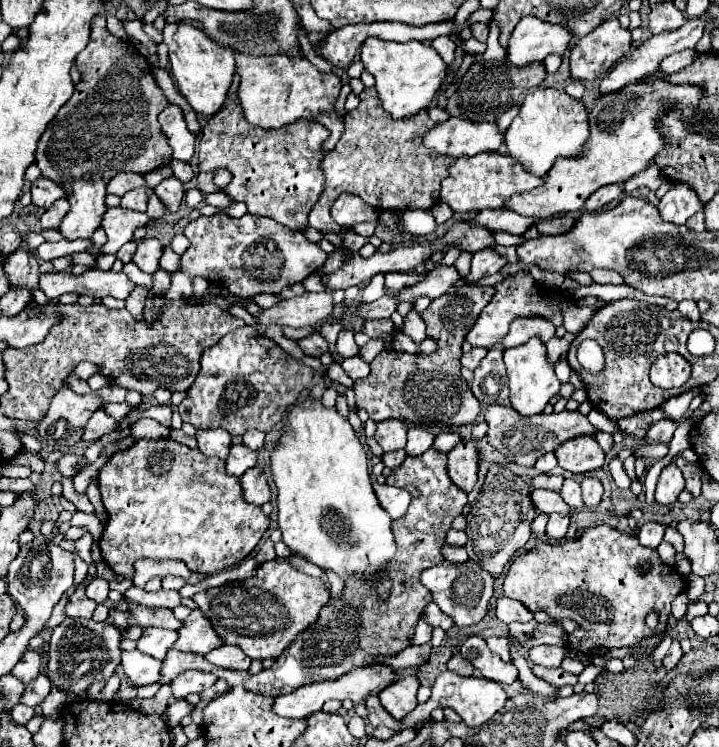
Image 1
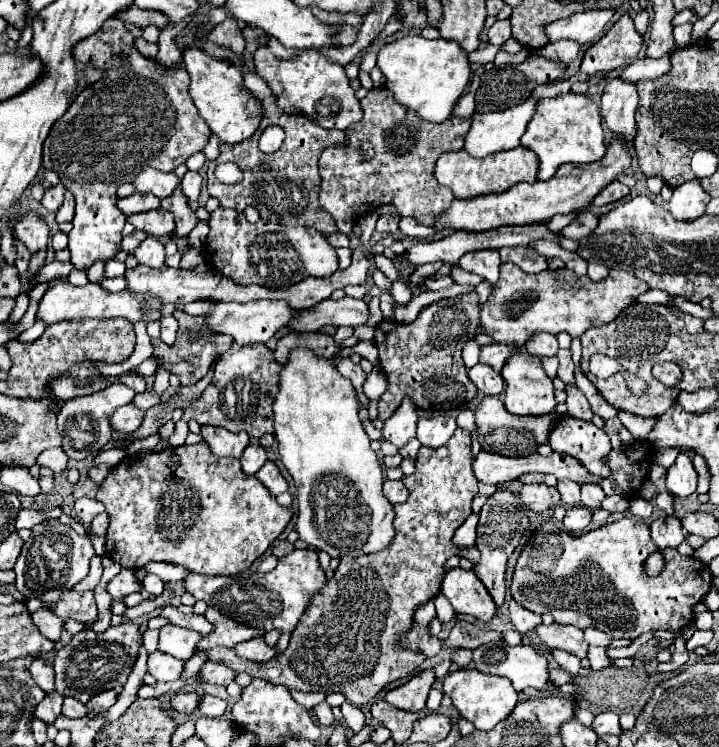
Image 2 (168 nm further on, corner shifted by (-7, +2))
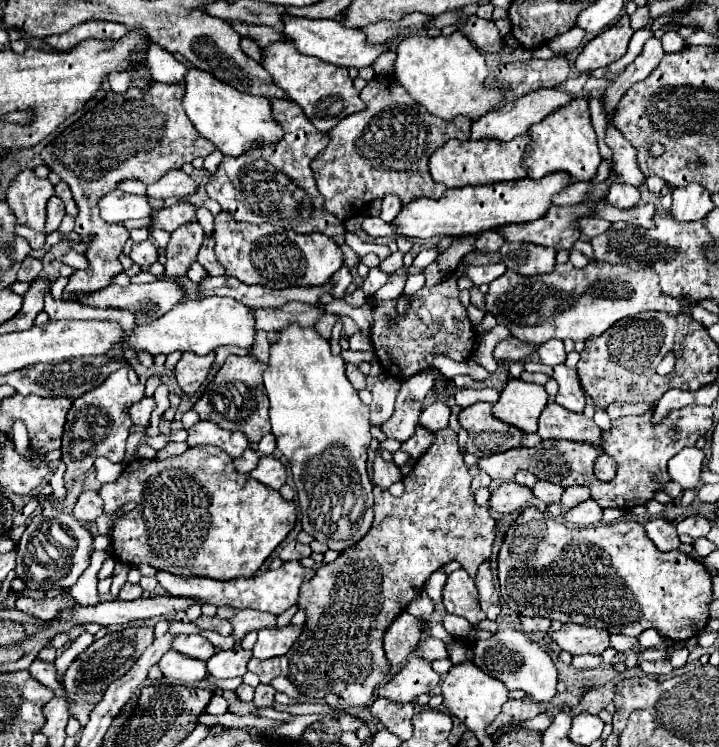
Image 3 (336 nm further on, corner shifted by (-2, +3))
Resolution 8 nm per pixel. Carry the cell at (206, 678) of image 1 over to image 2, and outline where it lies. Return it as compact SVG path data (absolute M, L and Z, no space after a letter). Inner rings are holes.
M207 661L207 663L201 667L199 675L201 675L201 679L195 683L195 689L199 689L199 687L205 685L205 683L229 685L229 683L233 681L233 677L235 677L235 673L233 673L229 667L221 665L221 663L213 663L213 661Z

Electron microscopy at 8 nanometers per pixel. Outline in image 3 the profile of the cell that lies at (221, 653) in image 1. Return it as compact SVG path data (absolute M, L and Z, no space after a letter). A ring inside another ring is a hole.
M288 624L284 628L264 628L258 632L258 640L254 644L254 656L256 658L276 658L284 656L296 638L302 634L304 626Z

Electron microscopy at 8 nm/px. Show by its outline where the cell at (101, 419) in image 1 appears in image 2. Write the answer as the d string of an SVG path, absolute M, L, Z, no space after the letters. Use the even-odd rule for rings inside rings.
M125 405L121 409L117 409L111 417L111 425L115 431L119 431L121 435L131 435L133 431L137 431L137 427L141 425L145 411L135 409L133 405Z

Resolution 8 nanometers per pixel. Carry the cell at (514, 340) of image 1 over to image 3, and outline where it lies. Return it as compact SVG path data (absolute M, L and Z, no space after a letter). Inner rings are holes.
M548 340L538 348L538 356L542 364L548 366L556 366L556 364L564 364L566 362L566 350L564 350L564 342L560 340Z

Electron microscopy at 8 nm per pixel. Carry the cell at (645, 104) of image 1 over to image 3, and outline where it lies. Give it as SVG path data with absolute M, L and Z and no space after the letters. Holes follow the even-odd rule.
M554 172L534 182L530 178L522 178L516 182L498 182L486 186L468 186L446 190L442 198L416 198L410 204L402 206L398 216L390 222L396 226L396 234L408 238L440 238L440 236L470 236L480 234L490 228L498 228L514 222L530 222L546 214L552 206L552 196L568 188L570 180L564 172Z

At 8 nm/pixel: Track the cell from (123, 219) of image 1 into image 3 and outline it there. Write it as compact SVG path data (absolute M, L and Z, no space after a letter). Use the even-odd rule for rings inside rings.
M176 202L170 208L162 208L154 216L154 226L152 228L162 228L168 232L174 232L178 226L196 222L196 206L190 202Z

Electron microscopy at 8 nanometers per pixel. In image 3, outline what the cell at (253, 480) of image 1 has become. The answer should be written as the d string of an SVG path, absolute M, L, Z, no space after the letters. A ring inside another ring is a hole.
M262 456L260 464L250 472L250 476L254 480L270 486L270 488L276 488L276 490L282 488L286 484L286 478L288 478L286 466L274 456Z

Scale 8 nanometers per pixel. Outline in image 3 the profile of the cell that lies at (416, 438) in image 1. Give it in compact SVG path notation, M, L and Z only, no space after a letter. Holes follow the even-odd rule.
M434 402L434 404L428 404L422 408L422 414L420 414L420 426L432 430L432 432L438 432L442 428L448 426L448 416L450 416L450 408L446 402Z

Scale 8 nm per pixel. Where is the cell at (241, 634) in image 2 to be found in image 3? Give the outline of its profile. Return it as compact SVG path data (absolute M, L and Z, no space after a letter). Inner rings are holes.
M220 606L218 608L218 616L226 618L232 622L234 626L234 636L236 640L244 638L248 632L252 630L262 630L262 628L272 628L276 626L276 616L268 616L266 612L252 612L250 608L228 608L228 606Z

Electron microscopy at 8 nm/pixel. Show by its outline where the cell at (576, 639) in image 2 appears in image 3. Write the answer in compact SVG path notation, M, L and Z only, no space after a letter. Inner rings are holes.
M564 624L562 630L550 632L554 642L568 650L570 654L602 654L606 648L610 648L608 632L598 628L588 628L580 624Z

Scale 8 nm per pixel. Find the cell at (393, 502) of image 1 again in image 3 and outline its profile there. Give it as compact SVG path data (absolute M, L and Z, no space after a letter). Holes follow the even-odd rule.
M376 454L374 458L374 466L372 466L372 482L376 486L380 486L382 490L388 490L388 486L392 486L394 482L402 480L402 472L398 466L394 466L392 462L382 460L380 454Z

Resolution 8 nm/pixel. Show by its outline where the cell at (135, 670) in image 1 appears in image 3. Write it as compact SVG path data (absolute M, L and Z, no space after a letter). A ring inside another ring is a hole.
M168 650L158 664L164 678L172 684L194 684L208 676L206 662L192 660L190 656L182 656L176 650Z

